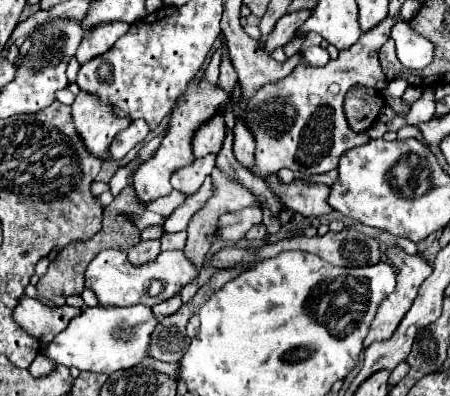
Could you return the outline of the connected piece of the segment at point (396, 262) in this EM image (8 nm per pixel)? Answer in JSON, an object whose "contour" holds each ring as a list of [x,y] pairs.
{"contour":[[[391,246],[391,248],[387,248],[387,258],[389,258],[389,262],[397,268],[397,288],[395,288],[395,292],[393,292],[391,296],[387,296],[387,300],[381,302],[379,312],[377,312],[373,324],[371,324],[371,330],[369,330],[369,334],[367,334],[365,342],[363,342],[365,348],[367,348],[371,342],[375,342],[375,340],[385,340],[385,338],[389,338],[389,336],[397,330],[399,322],[403,320],[403,316],[407,314],[407,310],[411,308],[411,304],[413,304],[413,300],[415,300],[415,296],[417,296],[417,290],[419,290],[421,282],[433,272],[431,264],[423,258],[421,252],[417,252],[417,254],[411,256],[411,254],[407,254],[403,248]]]}

